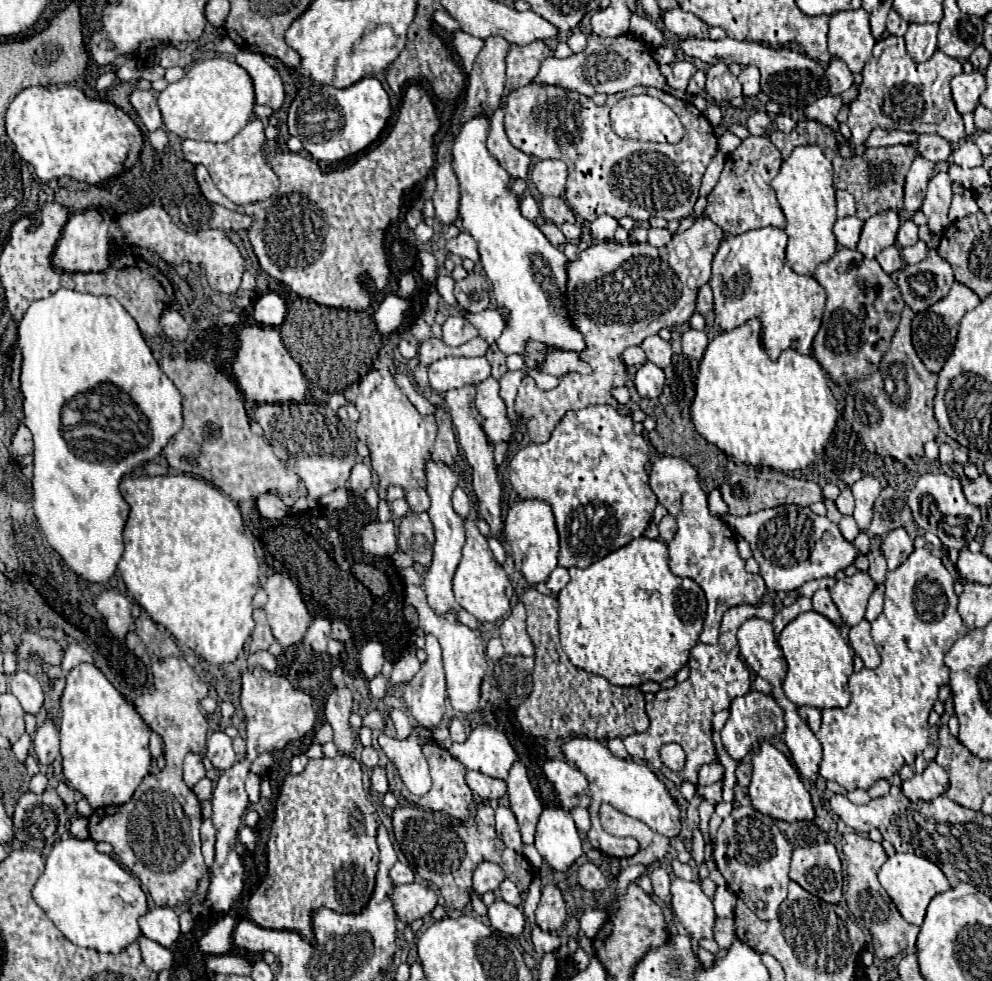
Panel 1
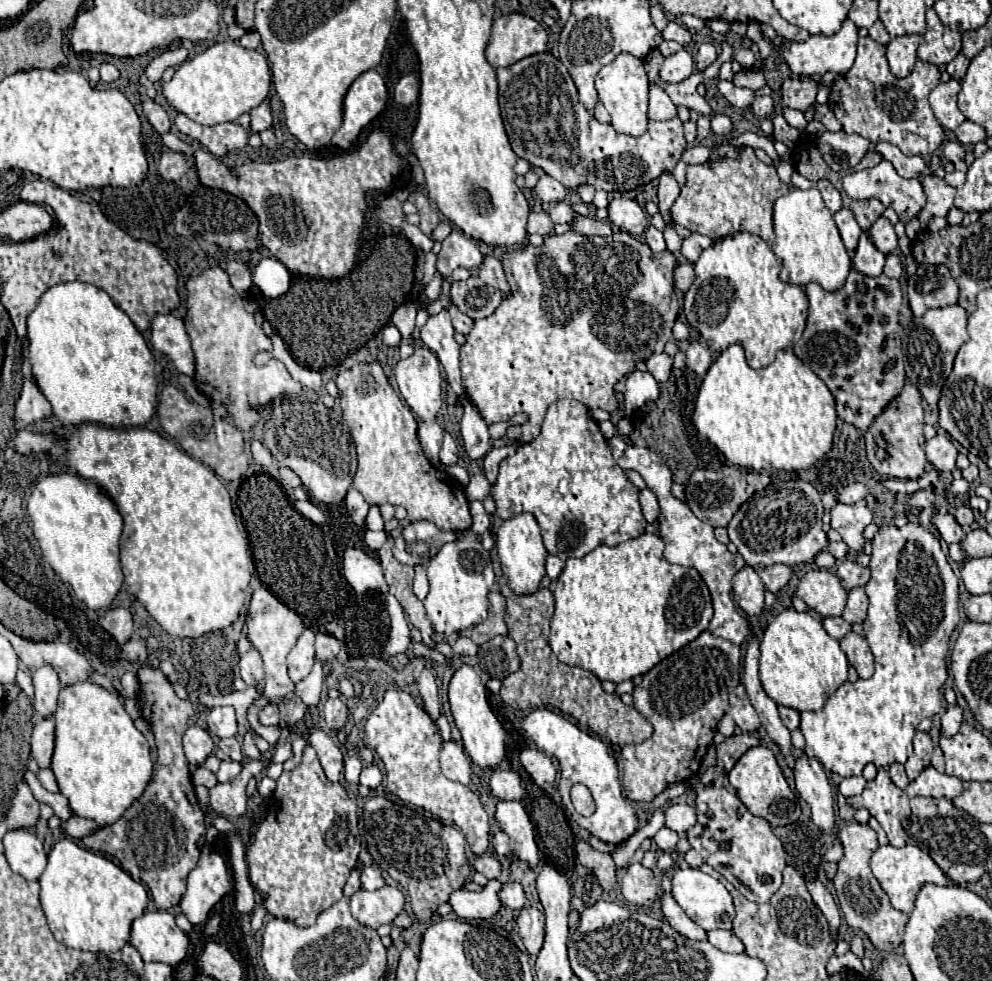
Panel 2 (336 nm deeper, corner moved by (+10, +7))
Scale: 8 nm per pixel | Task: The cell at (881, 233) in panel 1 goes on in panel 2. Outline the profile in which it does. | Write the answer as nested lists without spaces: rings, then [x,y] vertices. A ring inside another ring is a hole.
[[[864,229],[860,235],[860,241],[858,241],[858,247],[854,251],[854,257],[852,257],[854,269],[858,269],[864,275],[876,277],[882,273],[884,259],[886,259],[886,255],[882,251],[878,251],[878,247],[870,239],[870,231]]]

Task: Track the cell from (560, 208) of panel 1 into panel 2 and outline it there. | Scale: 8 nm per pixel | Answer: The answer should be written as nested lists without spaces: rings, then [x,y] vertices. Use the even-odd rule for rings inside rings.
[[[576,215],[576,219],[574,219],[574,231],[582,233],[582,235],[594,235],[594,219]]]

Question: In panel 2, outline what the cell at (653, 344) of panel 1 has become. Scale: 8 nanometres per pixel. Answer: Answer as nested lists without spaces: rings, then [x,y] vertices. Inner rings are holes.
[[[652,353],[646,359],[646,365],[656,381],[666,381],[672,371],[672,357],[668,353]]]

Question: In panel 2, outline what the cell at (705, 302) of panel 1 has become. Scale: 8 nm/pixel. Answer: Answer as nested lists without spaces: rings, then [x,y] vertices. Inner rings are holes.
[[[680,261],[680,265],[676,267],[674,273],[674,285],[680,291],[688,291],[690,285],[694,283],[694,267],[690,261]]]

